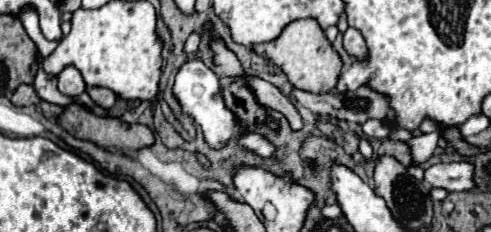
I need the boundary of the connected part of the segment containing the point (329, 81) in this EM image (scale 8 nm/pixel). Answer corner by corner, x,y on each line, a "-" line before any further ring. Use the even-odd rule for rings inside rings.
312,18
290,22
276,40
256,44
256,46
252,46
252,50
256,54
266,54
268,60
272,64
276,64
288,76
288,82
294,88
314,92
314,94
330,92
336,86
340,70
342,70
342,60
340,60
338,52
326,40
320,24
316,20
312,20
-
298,52
300,52
300,66
298,66

